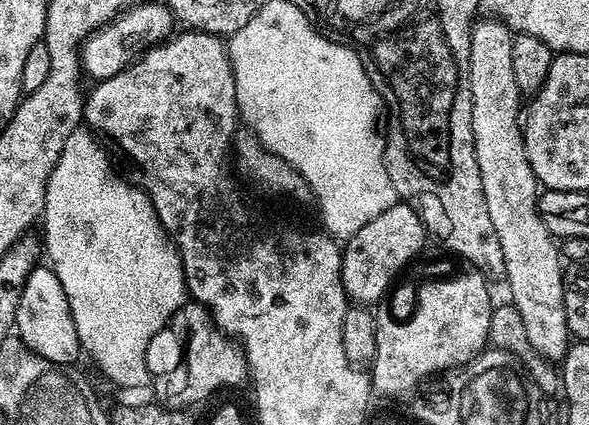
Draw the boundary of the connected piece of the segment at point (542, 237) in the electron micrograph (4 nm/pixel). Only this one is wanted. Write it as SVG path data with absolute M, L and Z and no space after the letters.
M478 18L473 21L470 29L470 53L468 54L468 82L472 86L472 142L476 150L476 166L480 166L480 178L484 186L484 202L488 206L488 215L492 217L492 226L496 229L496 238L500 238L500 250L504 250L504 270L506 271L504 283L510 287L509 303L516 306L516 310L520 310L520 318L524 321L524 327L528 334L528 339L532 341L532 346L546 360L551 362L561 362L566 359L566 352L572 343L572 337L568 330L568 318L564 314L564 257L560 251L559 241L548 230L548 226L544 226L544 222L538 213L538 198L540 195L540 185L536 174L532 170L532 162L528 162L528 154L524 146L524 138L522 137L522 121L520 117L524 112L524 94L520 90L520 86L516 86L516 74L512 71L512 42L515 33L510 31L510 27L499 18L488 18L492 20L482 20Z

